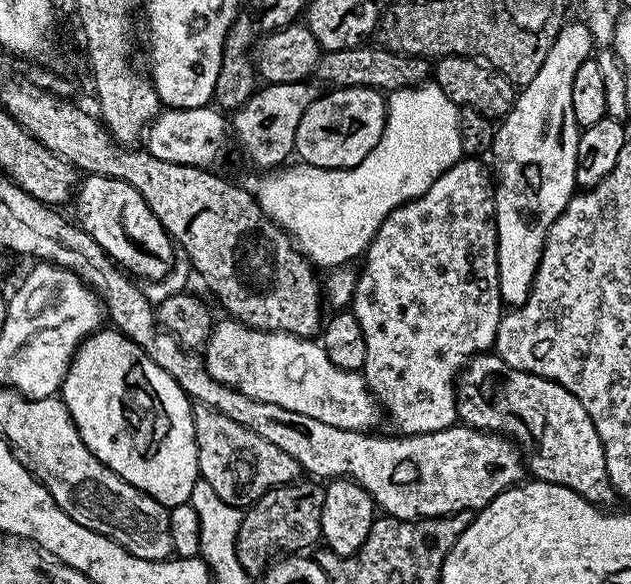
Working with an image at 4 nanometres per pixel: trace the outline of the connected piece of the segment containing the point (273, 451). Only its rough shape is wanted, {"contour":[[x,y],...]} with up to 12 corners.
{"contour":[[195,405],[201,481],[245,508],[299,481],[288,452]]}

